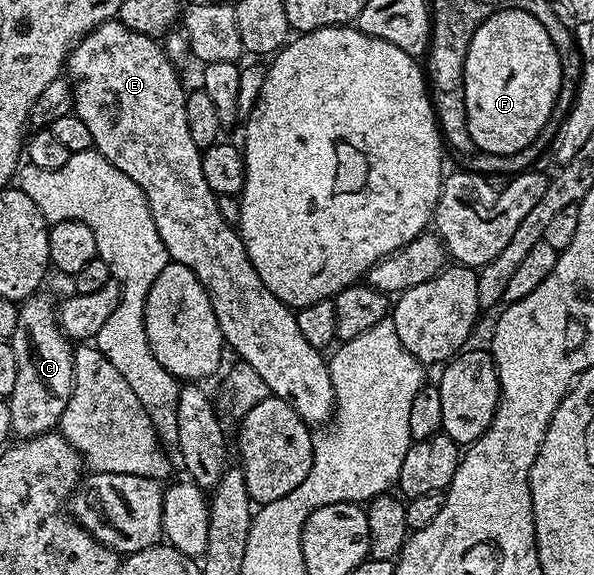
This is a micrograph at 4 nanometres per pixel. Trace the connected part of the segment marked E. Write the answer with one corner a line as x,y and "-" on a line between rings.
111,20
100,24
91,34
86,35
82,41
76,43
74,49
70,51
70,57
66,59
64,70
68,75
68,81
74,92
73,113
77,114
80,120
84,120
84,125
88,127
88,132
92,132
93,149
97,150
99,154
103,154
112,164
116,164
116,168
120,168
120,172
124,172
124,176
128,176
128,180
132,180
142,189
144,196
148,200
148,208
152,212
152,220
156,220
156,232
160,232
160,240
164,240
164,248
168,252
170,261
184,264
184,268
188,268
194,273
196,280
200,280
200,284
208,292
208,300
212,304
212,312
216,312
216,320
220,324
223,343
229,349
231,346
238,353
237,357
245,362
247,366
256,368
257,374
260,375
260,380
264,380
264,384
268,384
271,395
284,400
284,404
288,404
288,408
292,408
292,412
296,412
296,416
300,416
314,428
329,423
334,412
335,393
332,388
330,367
327,359
324,357
323,351
312,348
312,344
308,344
308,340
304,340
304,336
300,332
297,313
291,307
283,304
275,294
268,292
264,280
260,280
260,276
244,248
241,233
233,225
226,223
223,216
220,216
216,195
208,186
207,181
204,180
204,173
201,167
202,151
198,149
198,145
194,143
191,134
188,133
188,119
186,119
184,113
187,91
185,89
182,90
182,82
178,79
177,72
174,71
177,70
175,63
171,62
170,58
167,57
163,43
157,38
149,38
140,32
132,32
132,28
124,28
124,24
120,21

